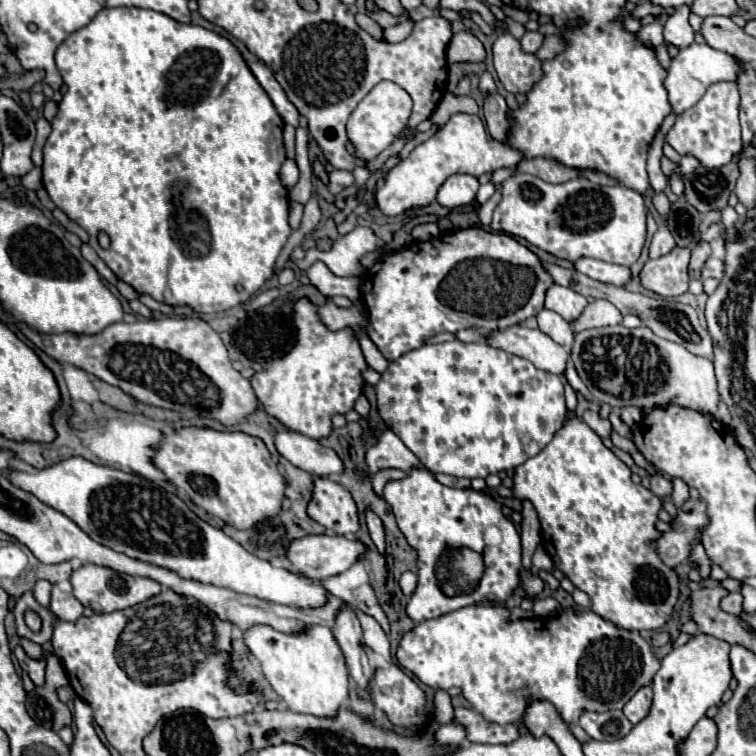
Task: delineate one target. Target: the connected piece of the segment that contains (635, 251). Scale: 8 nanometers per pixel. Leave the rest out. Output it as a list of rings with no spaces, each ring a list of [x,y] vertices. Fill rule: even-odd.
[[[515,174],[501,186],[503,198],[493,212],[491,228],[525,238],[529,244],[565,260],[581,256],[631,266],[645,244],[645,204],[627,186],[599,186],[587,178],[549,184],[531,174]]]

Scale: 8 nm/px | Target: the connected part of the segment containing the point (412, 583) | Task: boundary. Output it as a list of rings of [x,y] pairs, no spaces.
[[[405,572],[401,576],[401,580],[399,580],[399,586],[401,586],[401,590],[403,590],[405,596],[411,596],[415,592],[415,588],[417,588],[417,574]]]

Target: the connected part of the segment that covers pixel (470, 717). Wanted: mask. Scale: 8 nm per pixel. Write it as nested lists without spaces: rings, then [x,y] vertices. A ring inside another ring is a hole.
[[[455,708],[453,724],[459,724],[467,732],[467,740],[483,742],[483,744],[511,744],[519,738],[519,730],[515,724],[495,724],[485,720],[473,708]]]

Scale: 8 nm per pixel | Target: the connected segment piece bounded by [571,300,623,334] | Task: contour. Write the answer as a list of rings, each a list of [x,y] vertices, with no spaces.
[[[595,300],[591,304],[587,304],[587,308],[581,312],[581,316],[577,320],[571,322],[573,332],[581,332],[593,326],[615,326],[621,322],[621,312],[607,300]]]

